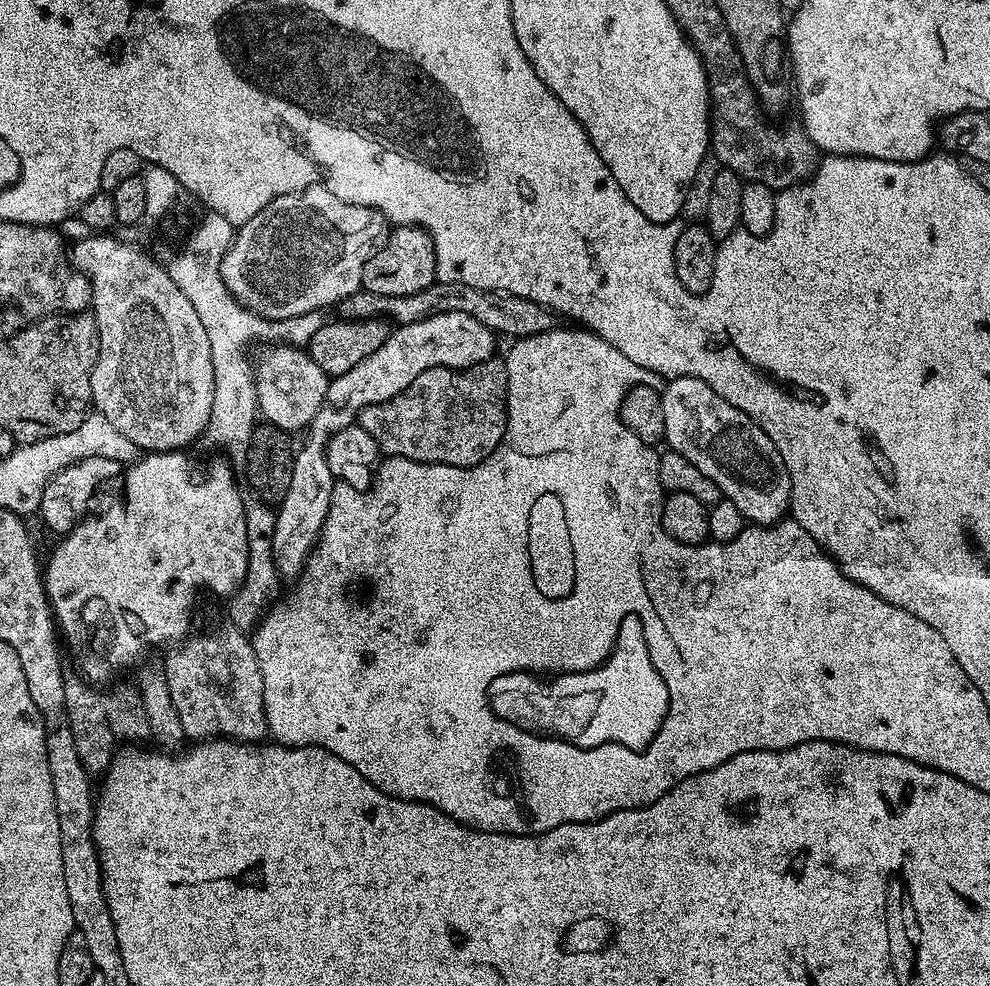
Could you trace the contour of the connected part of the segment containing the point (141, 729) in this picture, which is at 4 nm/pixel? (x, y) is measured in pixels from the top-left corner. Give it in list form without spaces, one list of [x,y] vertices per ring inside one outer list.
[[[68,670],[64,673],[64,689],[66,690],[66,702],[64,711],[66,713],[67,727],[72,730],[74,746],[78,750],[78,758],[82,766],[90,774],[103,774],[108,771],[112,764],[112,758],[118,751],[116,743],[119,740],[128,740],[124,742],[144,742],[149,739],[148,715],[144,709],[144,703],[140,697],[139,691],[133,688],[116,688],[113,692],[99,692],[99,687],[93,686],[79,671]]]

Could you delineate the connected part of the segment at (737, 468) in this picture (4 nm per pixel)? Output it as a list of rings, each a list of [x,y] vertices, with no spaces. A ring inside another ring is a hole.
[[[694,377],[669,379],[660,392],[660,401],[663,443],[682,458],[690,458],[715,487],[720,487],[719,495],[742,510],[745,521],[763,526],[785,519],[792,502],[790,474],[774,442],[745,412]]]

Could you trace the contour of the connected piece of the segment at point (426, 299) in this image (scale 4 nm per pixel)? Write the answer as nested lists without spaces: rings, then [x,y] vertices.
[[[436,281],[426,290],[406,296],[376,295],[361,288],[346,299],[340,301],[336,308],[337,315],[345,320],[368,320],[387,316],[395,323],[409,324],[421,321],[440,313],[464,313],[477,318],[493,332],[512,336],[513,339],[530,337],[534,334],[551,331],[555,327],[555,315],[543,304],[521,296],[509,296],[507,293],[478,290],[477,287],[463,285],[458,282],[442,283]]]

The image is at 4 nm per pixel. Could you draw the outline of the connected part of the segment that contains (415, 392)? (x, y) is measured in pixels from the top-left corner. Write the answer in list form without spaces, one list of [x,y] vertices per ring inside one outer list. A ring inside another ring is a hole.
[[[493,358],[469,368],[431,368],[406,390],[386,402],[366,406],[360,411],[360,427],[378,442],[385,457],[401,456],[423,464],[447,464],[450,468],[473,468],[502,442],[508,425],[508,375],[503,359]]]

